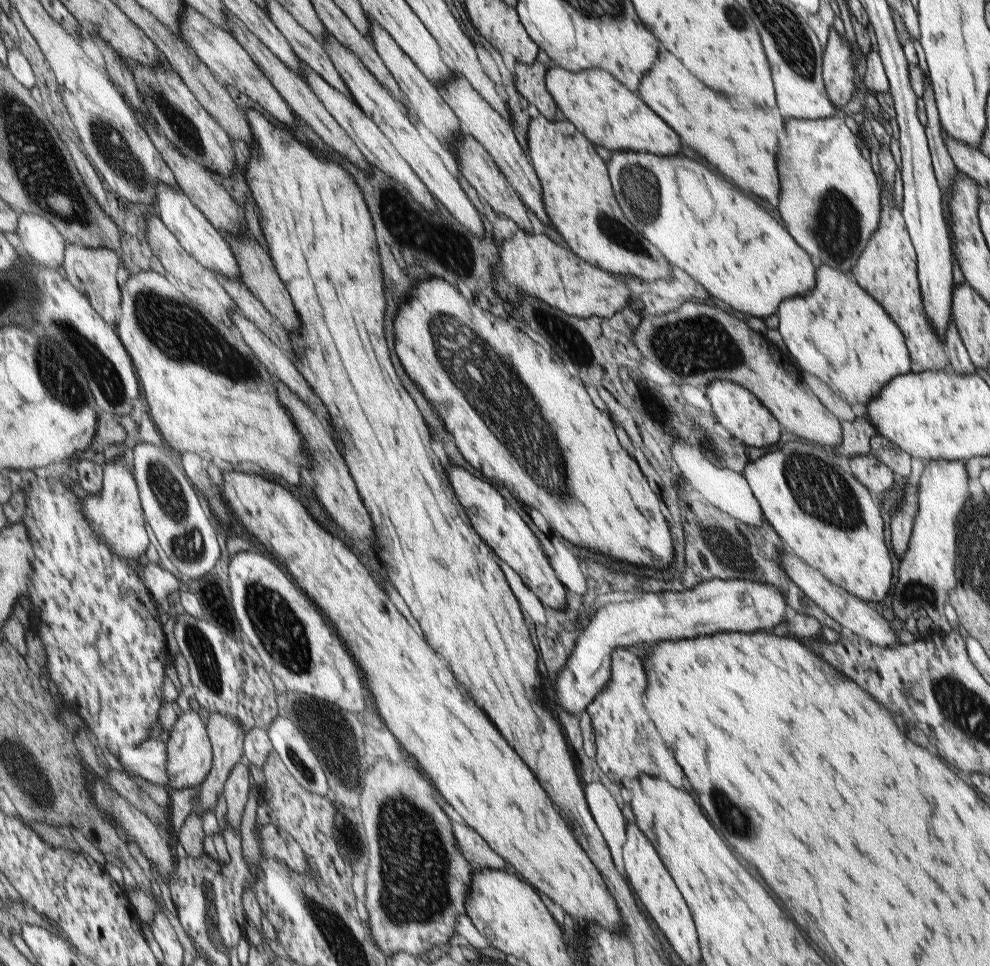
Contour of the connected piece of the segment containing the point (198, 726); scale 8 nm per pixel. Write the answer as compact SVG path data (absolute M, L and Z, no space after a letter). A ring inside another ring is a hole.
M180 712L178 722L175 724L169 738L169 775L170 782L166 784L170 794L184 789L198 789L211 775L215 766L215 752L209 725L198 712Z

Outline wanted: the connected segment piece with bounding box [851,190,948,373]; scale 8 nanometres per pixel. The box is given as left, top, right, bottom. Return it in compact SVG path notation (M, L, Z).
M885 190L884 196L888 196L888 200L885 201L884 224L879 224L880 232L876 232L876 236L871 236L872 244L868 244L868 252L863 252L864 256L860 255L859 262L851 270L852 277L862 290L870 293L883 306L904 335L911 358L911 372L944 371L948 357L944 344L940 342L942 338L936 334L927 314L922 314L925 304L922 304L921 286L918 286L915 246L912 246L913 241L903 213L895 206L893 192Z

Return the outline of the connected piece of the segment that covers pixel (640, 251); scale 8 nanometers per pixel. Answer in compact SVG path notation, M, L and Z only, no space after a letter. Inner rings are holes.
M539 114L530 121L527 130L527 151L541 184L551 228L576 256L621 278L636 276L648 283L670 279L671 264L622 214L623 209L612 194L614 190L610 186L606 164L596 154L588 137L575 125L568 120L549 121ZM594 242L598 246L594 246Z

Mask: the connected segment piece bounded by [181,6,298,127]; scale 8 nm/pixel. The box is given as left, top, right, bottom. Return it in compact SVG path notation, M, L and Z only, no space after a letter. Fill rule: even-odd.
M186 6L186 12L181 18L182 38L190 44L192 50L215 72L226 85L236 87L240 92L246 93L254 101L258 102L266 112L272 113L286 126L294 126L298 114L288 104L284 95L276 88L268 75L260 68L260 65L252 58L251 53L228 29L222 28L210 18L204 16L197 8Z

